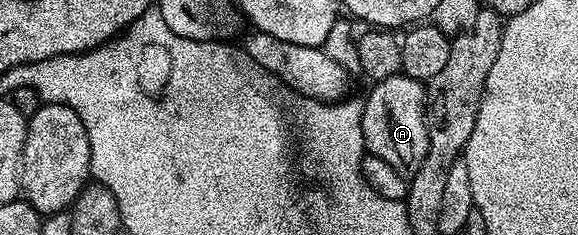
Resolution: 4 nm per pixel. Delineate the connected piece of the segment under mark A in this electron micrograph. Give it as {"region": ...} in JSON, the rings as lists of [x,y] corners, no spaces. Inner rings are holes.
{"region":[[[402,72],[376,81],[371,86],[363,102],[363,145],[366,153],[381,156],[405,176],[410,176],[421,168],[427,151],[427,116],[425,113],[424,83],[413,80]]]}

